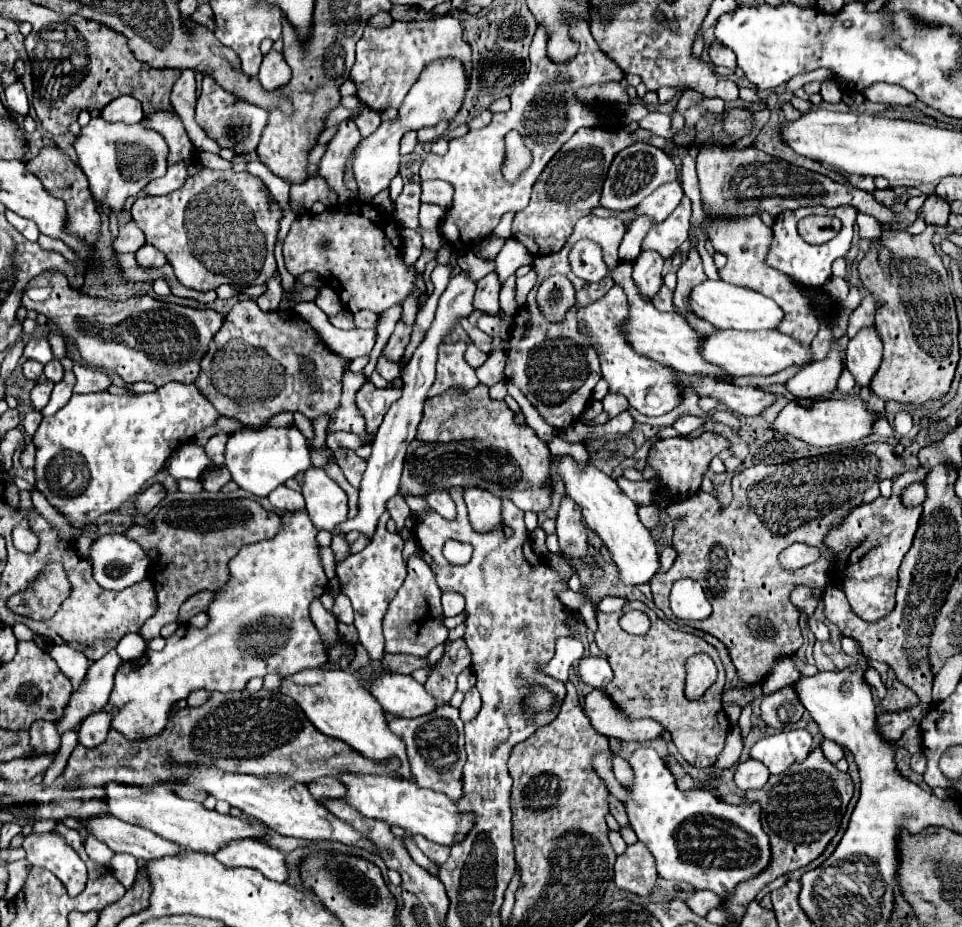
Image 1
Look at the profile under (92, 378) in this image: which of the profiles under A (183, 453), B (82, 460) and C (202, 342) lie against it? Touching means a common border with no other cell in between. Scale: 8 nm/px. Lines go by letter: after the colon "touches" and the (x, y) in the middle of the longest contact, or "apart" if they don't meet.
A: apart
B: touches (90, 392)
C: touches (97, 367)

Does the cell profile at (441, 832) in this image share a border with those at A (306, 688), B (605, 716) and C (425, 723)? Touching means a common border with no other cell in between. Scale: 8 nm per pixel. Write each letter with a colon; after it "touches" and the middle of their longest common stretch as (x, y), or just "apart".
A: touches (400, 777)
B: apart
C: touches (434, 790)

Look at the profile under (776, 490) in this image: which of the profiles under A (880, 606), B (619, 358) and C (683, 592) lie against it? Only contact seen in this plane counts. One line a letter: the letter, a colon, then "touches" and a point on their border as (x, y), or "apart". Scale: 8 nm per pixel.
A: touches (835, 527)
B: apart
C: touches (706, 597)

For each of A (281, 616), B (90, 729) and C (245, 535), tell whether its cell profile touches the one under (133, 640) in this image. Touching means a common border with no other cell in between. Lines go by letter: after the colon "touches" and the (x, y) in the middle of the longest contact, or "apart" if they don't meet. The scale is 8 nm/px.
A: touches (137, 657)
B: apart
C: touches (143, 637)

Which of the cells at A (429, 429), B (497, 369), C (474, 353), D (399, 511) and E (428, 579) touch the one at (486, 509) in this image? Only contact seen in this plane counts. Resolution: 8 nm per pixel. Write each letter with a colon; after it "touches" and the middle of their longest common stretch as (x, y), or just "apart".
A: touches (493, 493)
B: apart
C: apart
D: apart
E: apart

